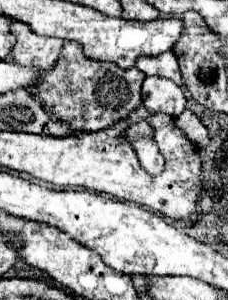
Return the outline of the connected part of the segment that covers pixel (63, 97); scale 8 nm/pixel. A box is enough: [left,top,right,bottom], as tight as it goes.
[30,41,144,131]

